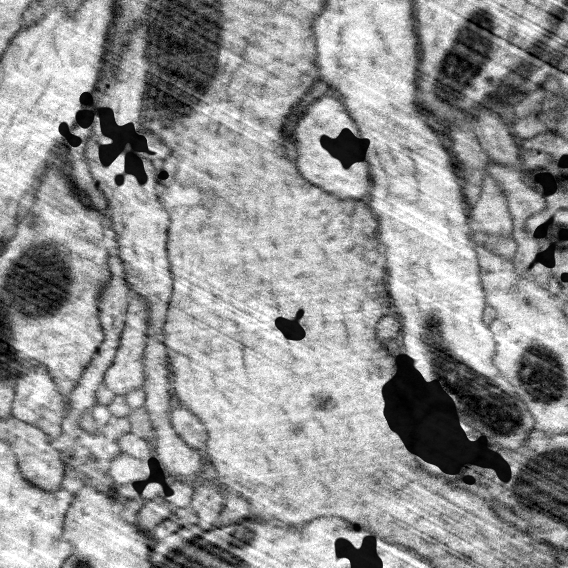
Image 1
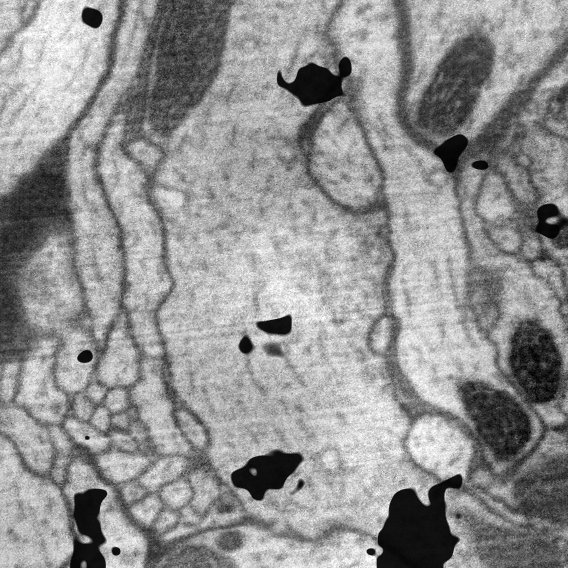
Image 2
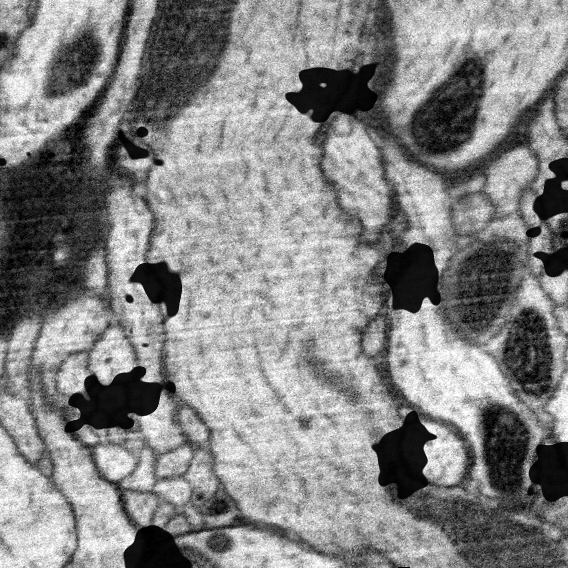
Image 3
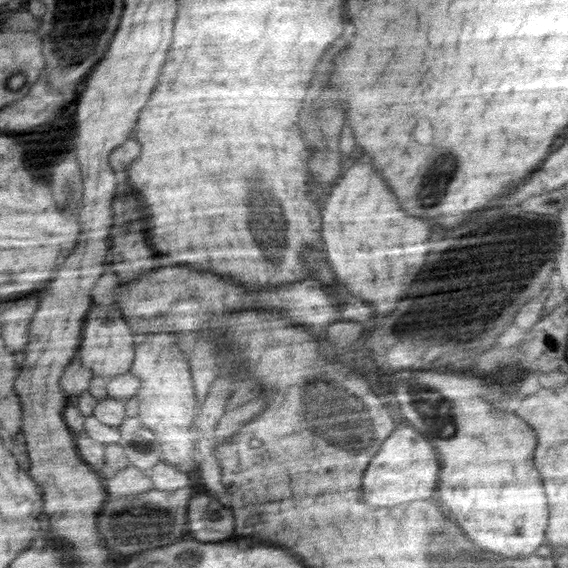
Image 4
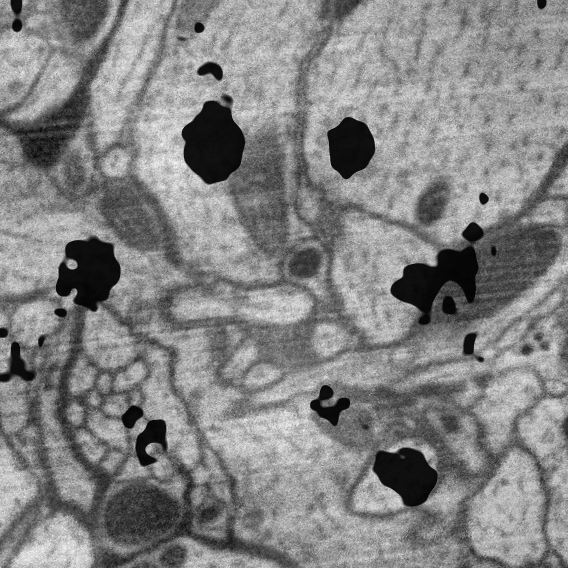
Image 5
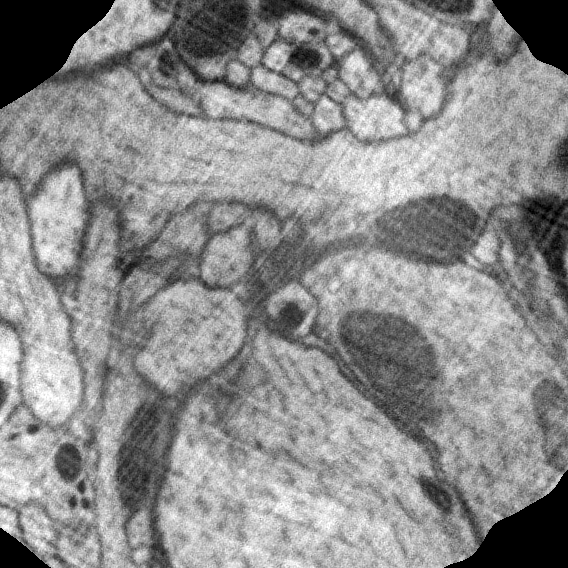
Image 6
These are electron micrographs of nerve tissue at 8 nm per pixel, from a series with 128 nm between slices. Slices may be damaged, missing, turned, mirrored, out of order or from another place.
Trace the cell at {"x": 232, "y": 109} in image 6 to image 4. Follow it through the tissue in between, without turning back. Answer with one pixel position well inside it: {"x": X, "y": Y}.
{"x": 165, "y": 403}

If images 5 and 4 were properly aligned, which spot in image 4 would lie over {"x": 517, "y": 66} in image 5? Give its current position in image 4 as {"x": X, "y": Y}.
{"x": 512, "y": 68}

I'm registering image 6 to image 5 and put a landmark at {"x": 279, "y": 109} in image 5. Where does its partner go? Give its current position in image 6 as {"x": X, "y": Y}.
{"x": 417, "y": 403}

